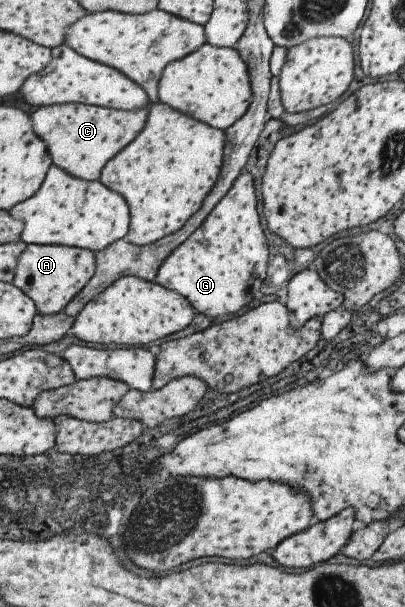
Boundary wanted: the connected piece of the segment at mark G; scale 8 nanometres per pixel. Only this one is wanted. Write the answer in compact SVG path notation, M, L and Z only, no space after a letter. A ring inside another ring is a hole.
M242 172L231 188L218 200L213 210L207 215L200 227L180 244L161 263L154 281L165 288L182 294L192 305L195 313L217 318L217 316L233 316L251 300L259 295L261 284L266 281L269 266L269 246L261 227L261 218L257 212L257 194L255 194L254 178Z

